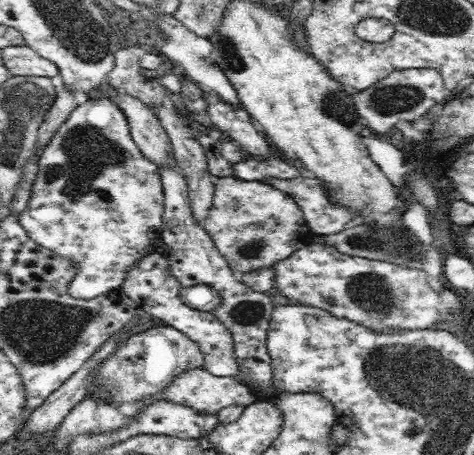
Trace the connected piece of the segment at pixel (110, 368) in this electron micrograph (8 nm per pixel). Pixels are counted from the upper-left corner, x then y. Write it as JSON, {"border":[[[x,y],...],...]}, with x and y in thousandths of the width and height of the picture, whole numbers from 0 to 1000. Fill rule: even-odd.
{"border":[[[325,716],[278,736],[264,758],[217,793],[194,824],[181,873],[226,886],[276,886],[310,873],[331,875],[386,815],[428,809],[428,802],[430,782],[411,749],[365,719]]]}

